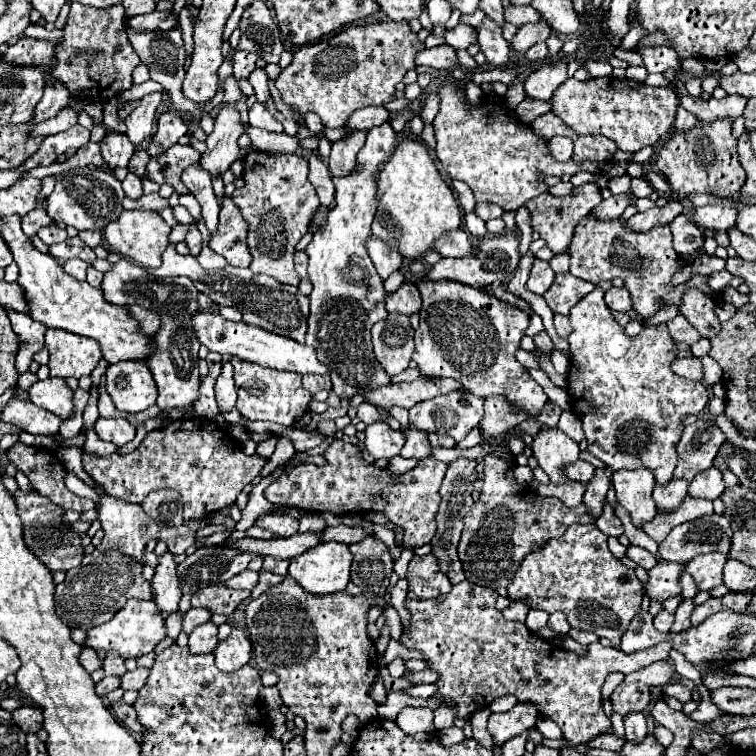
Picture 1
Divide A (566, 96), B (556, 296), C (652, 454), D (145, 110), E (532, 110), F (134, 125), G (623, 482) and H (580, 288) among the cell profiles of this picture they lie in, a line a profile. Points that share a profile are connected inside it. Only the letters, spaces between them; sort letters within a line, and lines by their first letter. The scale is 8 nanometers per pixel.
A
B H
C
D F
E
G

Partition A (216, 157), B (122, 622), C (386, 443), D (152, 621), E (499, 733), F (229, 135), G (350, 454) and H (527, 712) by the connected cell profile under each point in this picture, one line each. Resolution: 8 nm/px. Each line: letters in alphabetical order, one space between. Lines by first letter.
A F
B D
C
E H
G

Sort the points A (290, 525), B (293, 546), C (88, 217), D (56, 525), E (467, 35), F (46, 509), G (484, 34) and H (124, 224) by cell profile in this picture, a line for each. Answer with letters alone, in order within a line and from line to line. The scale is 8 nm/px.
A
B
C
D F
E
G
H

